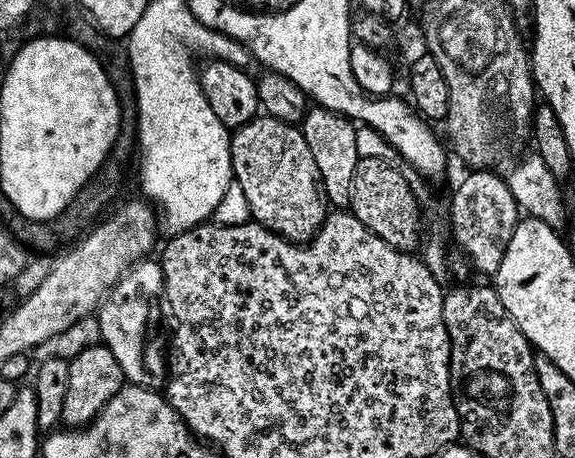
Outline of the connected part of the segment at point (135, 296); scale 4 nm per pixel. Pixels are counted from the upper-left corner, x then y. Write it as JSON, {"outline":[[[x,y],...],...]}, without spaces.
{"outline":[[[153,258],[143,259],[121,275],[120,282],[105,295],[96,313],[102,341],[105,347],[111,350],[111,354],[115,354],[119,366],[123,366],[123,374],[129,384],[161,386],[166,383],[166,365],[162,361],[160,364],[159,361],[152,360],[149,357],[149,348],[145,345],[145,327],[149,324],[149,300],[160,301],[164,290],[165,279],[160,263]]]}

